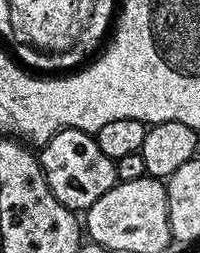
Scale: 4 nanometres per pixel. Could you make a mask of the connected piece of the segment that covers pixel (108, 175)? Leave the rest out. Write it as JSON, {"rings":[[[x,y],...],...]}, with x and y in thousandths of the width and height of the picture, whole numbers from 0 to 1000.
{"rings":[[[370,506],[280,522],[235,565],[200,573],[195,628],[235,735],[255,735],[255,767],[275,767],[275,783],[295,783],[315,814],[390,846],[495,798],[495,783],[515,783],[535,751],[595,723],[575,636],[535,625],[515,593],[495,593],[480,534],[440,522],[400,522]]]}

